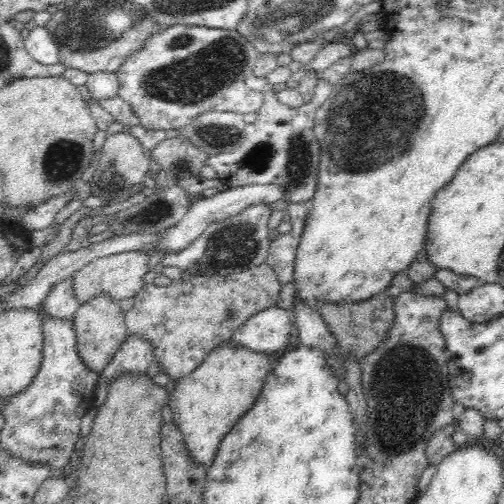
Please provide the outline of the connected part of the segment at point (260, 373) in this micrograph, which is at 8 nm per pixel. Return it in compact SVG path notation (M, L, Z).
M229 339L206 353L196 370L177 380L167 405L196 462L208 468L212 466L221 440L260 396L273 359L273 355L254 352Z

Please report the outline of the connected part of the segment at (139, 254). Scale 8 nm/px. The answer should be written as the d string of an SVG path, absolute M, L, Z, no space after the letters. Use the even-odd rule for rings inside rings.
M126 250L116 254L106 254L90 260L74 274L74 291L80 304L92 297L105 293L112 300L122 300L136 296L146 284L143 277L149 272L149 255L141 250Z

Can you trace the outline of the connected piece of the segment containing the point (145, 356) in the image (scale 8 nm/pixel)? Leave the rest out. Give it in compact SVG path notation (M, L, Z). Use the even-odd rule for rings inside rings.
M128 334L120 350L104 367L103 374L108 383L124 372L144 374L153 360L155 360L153 344L150 344L139 334Z

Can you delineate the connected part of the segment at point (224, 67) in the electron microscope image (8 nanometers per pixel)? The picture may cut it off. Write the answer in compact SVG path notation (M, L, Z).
M176 24L162 28L159 33L148 38L140 50L126 57L117 70L120 81L117 95L130 104L132 112L140 119L139 124L146 130L179 129L189 125L198 115L212 111L245 115L261 109L260 98L248 98L252 94L245 85L246 80L253 76L252 69L257 58L256 47L237 30Z

